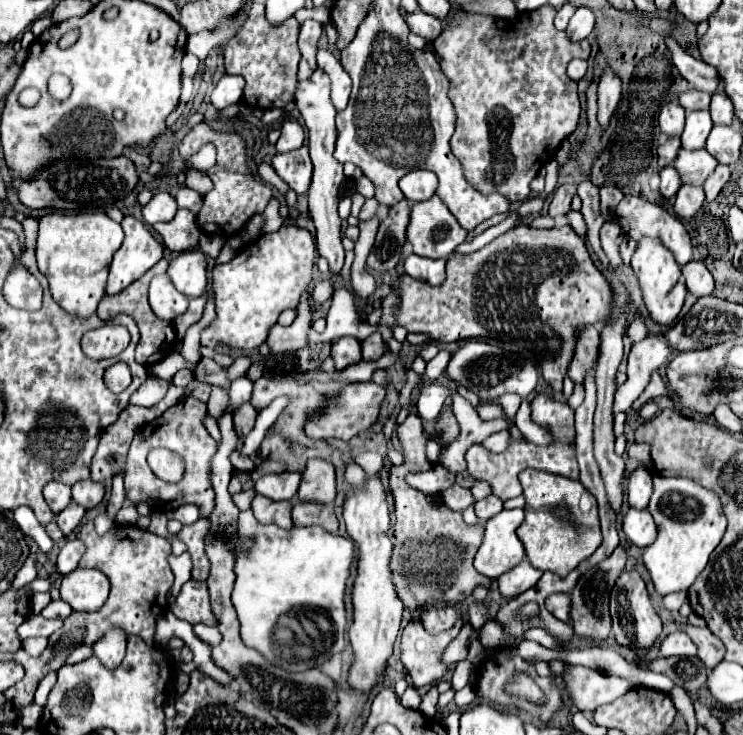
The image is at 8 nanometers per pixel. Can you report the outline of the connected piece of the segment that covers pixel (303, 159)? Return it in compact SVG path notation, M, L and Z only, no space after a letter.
M302 146L294 152L276 154L272 158L272 168L298 194L304 194L310 188L312 162L310 162L310 156L308 156L308 146Z

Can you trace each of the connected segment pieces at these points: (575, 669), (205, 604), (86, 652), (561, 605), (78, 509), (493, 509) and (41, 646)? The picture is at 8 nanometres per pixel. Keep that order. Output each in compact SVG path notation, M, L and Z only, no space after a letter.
M570 666L558 678L562 680L572 704L582 712L594 712L598 706L610 704L632 688L626 678L608 676L586 666Z
M190 580L182 586L182 592L178 594L172 606L172 612L176 618L186 620L190 624L206 624L206 626L218 624L212 612L208 586L206 582L200 582L200 580Z
M78 646L72 654L70 654L70 658L66 660L68 664L76 664L76 662L82 662L82 660L86 660L86 658L90 658L94 652L92 652L92 648L90 646Z
M550 594L546 598L546 608L552 612L558 620L570 622L570 596L568 594Z
M72 502L68 508L64 508L64 510L56 516L56 524L58 524L60 530L68 536L70 532L74 532L74 530L80 526L80 522L84 520L84 514L86 514L86 508L80 506L80 504L76 504L76 502Z
M486 496L482 500L478 500L474 504L474 510L476 510L476 516L480 518L480 522L486 522L490 520L492 516L496 516L498 512L502 512L502 500L496 498L496 496Z
M26 638L22 641L22 647L26 648L26 652L31 656L39 656L48 646L48 638Z

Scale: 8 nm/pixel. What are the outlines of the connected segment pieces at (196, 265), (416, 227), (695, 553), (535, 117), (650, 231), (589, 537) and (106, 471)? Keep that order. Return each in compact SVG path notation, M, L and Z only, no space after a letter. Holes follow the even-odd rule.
M202 250L182 252L180 256L176 256L170 262L168 276L182 294L186 294L190 298L202 296L208 286L206 266L208 264L206 264L206 256Z
M432 196L430 200L414 204L406 236L414 254L446 260L456 246L464 242L466 230L456 224L456 218L444 202L438 196Z
M654 474L654 494L648 512L654 516L658 526L658 538L646 546L642 554L652 584L660 596L670 592L688 592L726 530L726 516L718 496L694 484L690 478L664 478Z
M542 6L534 12L522 12L512 20L494 16L456 12L454 24L434 42L440 68L450 80L450 98L456 108L456 132L450 140L454 156L462 162L466 180L484 194L500 192L510 202L522 202L530 196L530 182L542 170L550 152L566 140L578 126L580 100L576 82L568 78L566 66L572 58L588 58L590 42L574 42L566 32L554 28L554 6Z
M628 194L628 196L624 196L622 202L618 204L616 216L618 216L618 222L620 222L620 226L622 226L622 230L624 230L626 236L630 236L630 238L634 238L634 240L638 240L638 238L642 238L642 236L660 238L660 240L664 242L664 246L672 250L672 254L674 254L674 258L676 258L676 262L678 262L680 266L684 266L684 264L688 264L688 262L692 260L692 238L690 238L688 230L684 228L684 224L682 224L676 216L668 214L668 212L666 212L664 208L660 208L658 204L650 204L650 202L642 200L642 198L638 198L638 196L630 196L630 194Z
M526 468L518 478L522 482L526 498L526 518L516 532L520 542L524 544L526 556L534 568L566 576L582 560L590 558L602 542L596 498L590 496L578 480L570 480L558 474ZM584 498L590 500L588 506L584 506Z
M168 396L152 408L126 406L120 412L118 420L102 432L98 450L92 458L92 478L98 480L98 482L108 482L108 480L114 478L114 474L124 472L126 450L132 442L136 426L142 426L142 424L162 416L162 412L172 406L170 402L174 402L174 400Z

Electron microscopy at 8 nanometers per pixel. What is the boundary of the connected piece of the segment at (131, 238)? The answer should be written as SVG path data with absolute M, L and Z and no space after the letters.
M124 216L122 228L126 238L114 254L110 266L106 286L108 294L118 294L118 290L124 290L130 282L138 280L160 260L160 242L148 232L144 222L136 220L134 216Z

